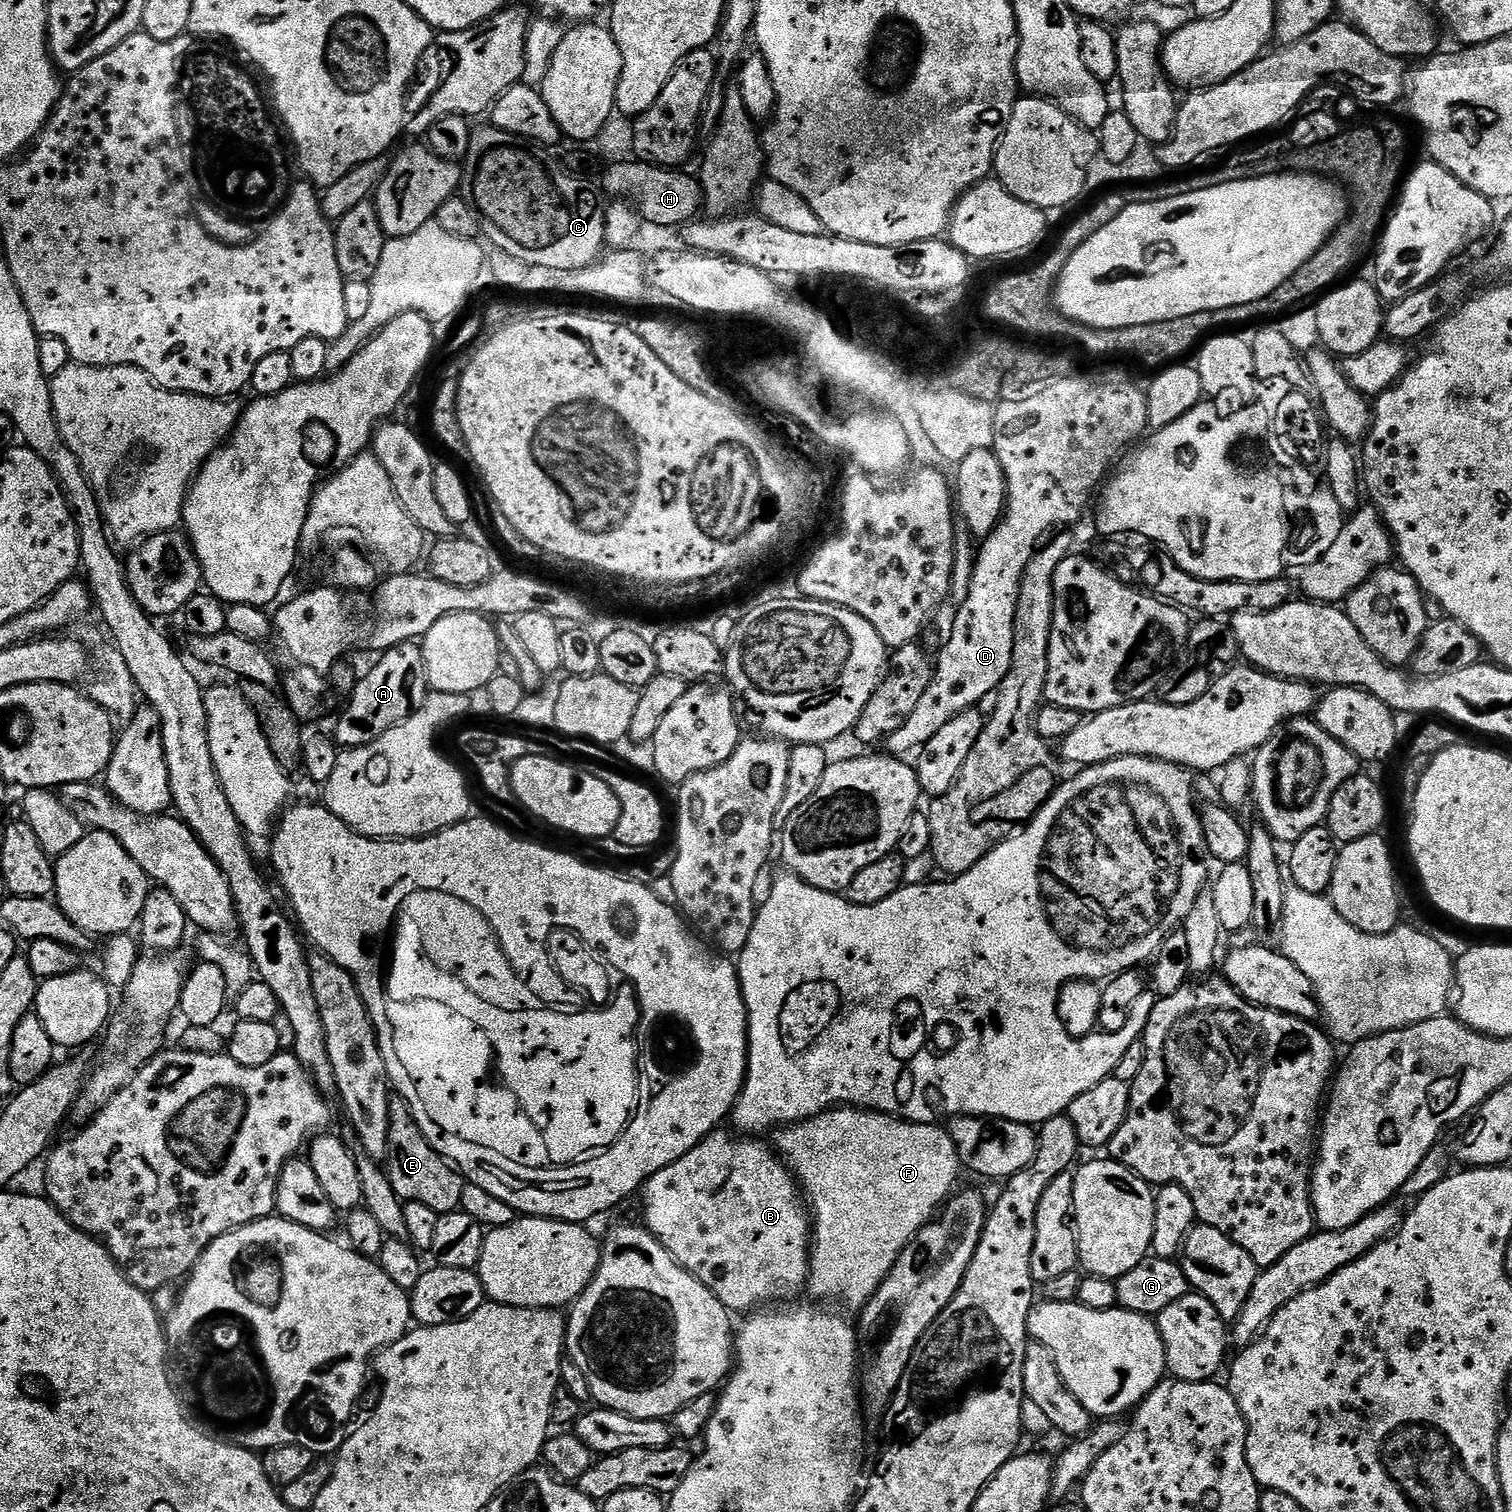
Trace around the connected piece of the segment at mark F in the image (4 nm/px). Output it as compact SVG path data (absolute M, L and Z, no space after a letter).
M837 1106L809 1120L781 1127L775 1133L775 1136L777 1135L776 1144L774 1143L775 1151L802 1189L803 1199L810 1209L810 1267L806 1285L809 1293L812 1291L820 1300L837 1300L838 1303L845 1304L848 1308L859 1310L880 1288L880 1283L888 1277L894 1262L898 1262L902 1250L907 1248L908 1243L937 1215L938 1209L953 1195L957 1187L955 1186L956 1179L959 1178L960 1172L962 1173L960 1155L952 1141L951 1131L947 1127L940 1127L939 1123L914 1124L898 1116L887 1116L884 1112L869 1112L862 1108Z

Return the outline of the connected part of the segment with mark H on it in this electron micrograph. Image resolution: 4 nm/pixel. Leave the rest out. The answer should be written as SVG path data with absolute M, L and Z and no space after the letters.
M643 162L609 163L604 169L603 191L608 191L617 201L631 202L645 225L653 224L656 228L679 230L701 215L704 189L693 173L691 176L685 170L657 168L655 164Z

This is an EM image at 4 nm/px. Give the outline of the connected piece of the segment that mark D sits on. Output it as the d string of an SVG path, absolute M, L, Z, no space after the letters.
M1100 372L1097 376L1077 374L1047 381L1031 390L1033 392L1020 392L1009 400L1001 399L995 405L991 449L998 462L1002 462L1002 474L1006 474L1008 497L1004 500L1004 515L996 529L983 537L981 544L984 545L981 548L979 545L975 553L970 594L966 594L966 602L962 602L962 610L958 610L958 618L954 618L954 630L950 630L947 640L939 645L940 657L935 657L932 681L930 686L926 686L926 694L922 694L918 706L914 706L914 714L910 714L910 718L906 718L906 722L888 736L887 751L897 758L907 757L907 752L915 753L923 748L934 734L938 734L938 730L942 730L942 726L946 726L946 722L950 722L950 718L958 718L958 714L975 709L979 700L986 699L988 695L989 699L999 689L1006 674L1010 674L1014 658L1018 590L1022 574L1026 574L1026 566L1030 566L1030 558L1034 558L1036 551L1053 533L1068 530L1071 524L1083 518L1092 495L1094 500L1114 465L1145 435L1148 428L1145 389L1128 380L1124 372Z

